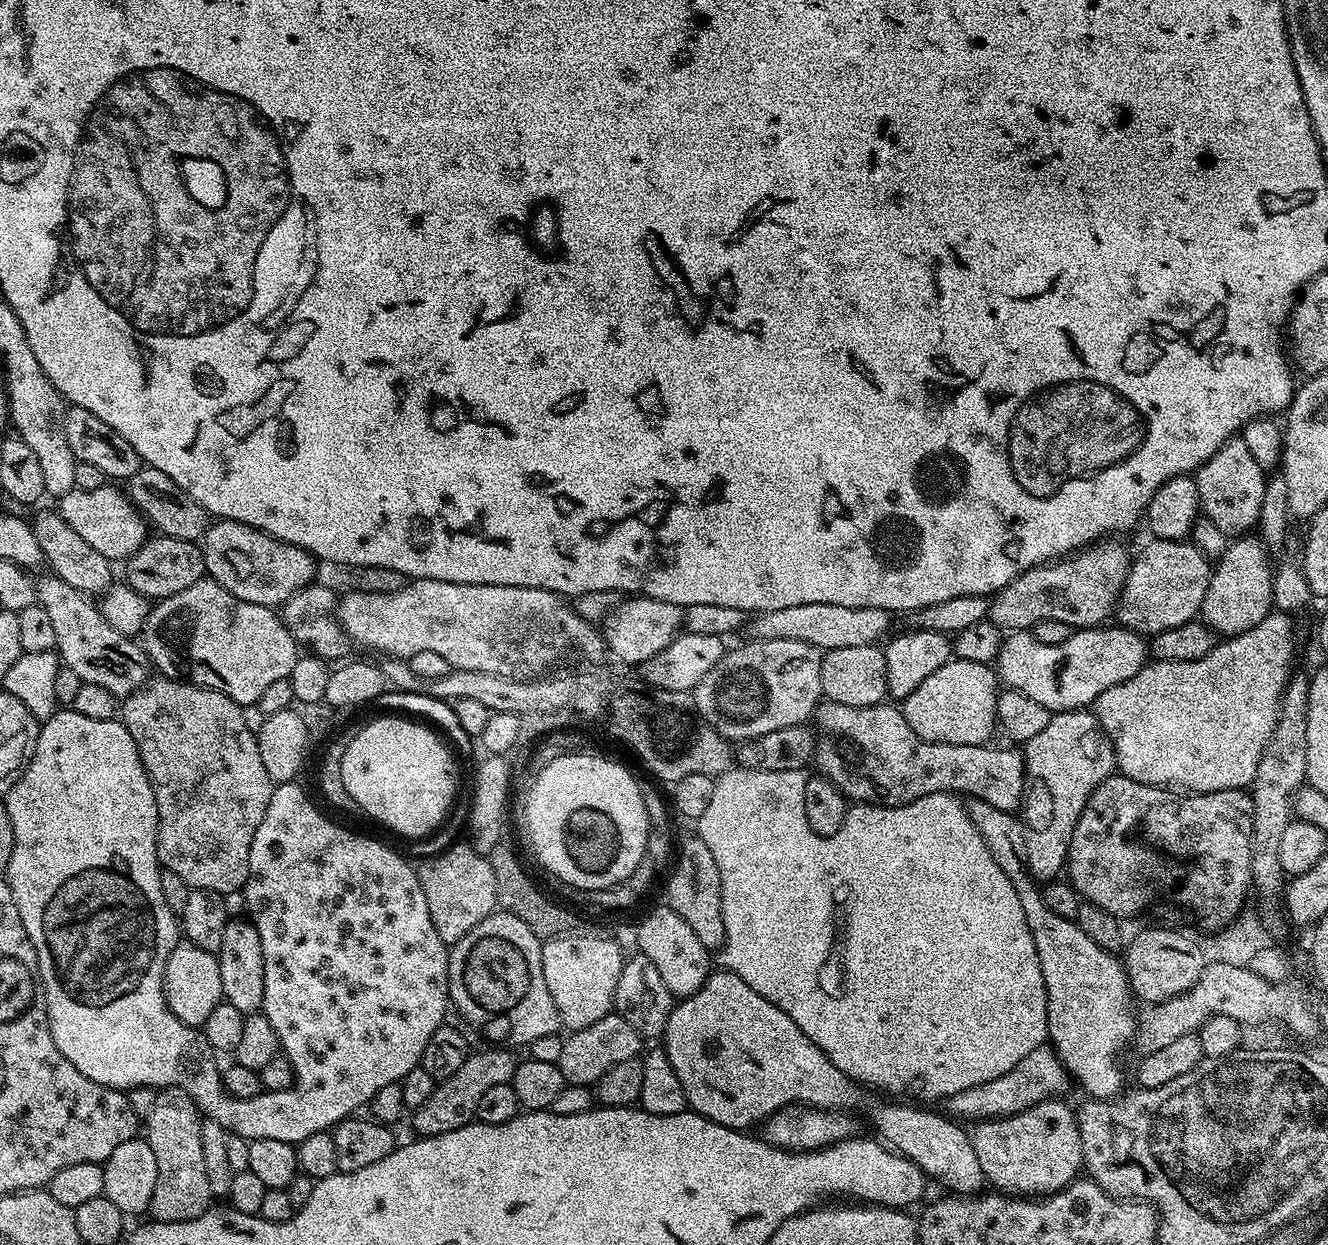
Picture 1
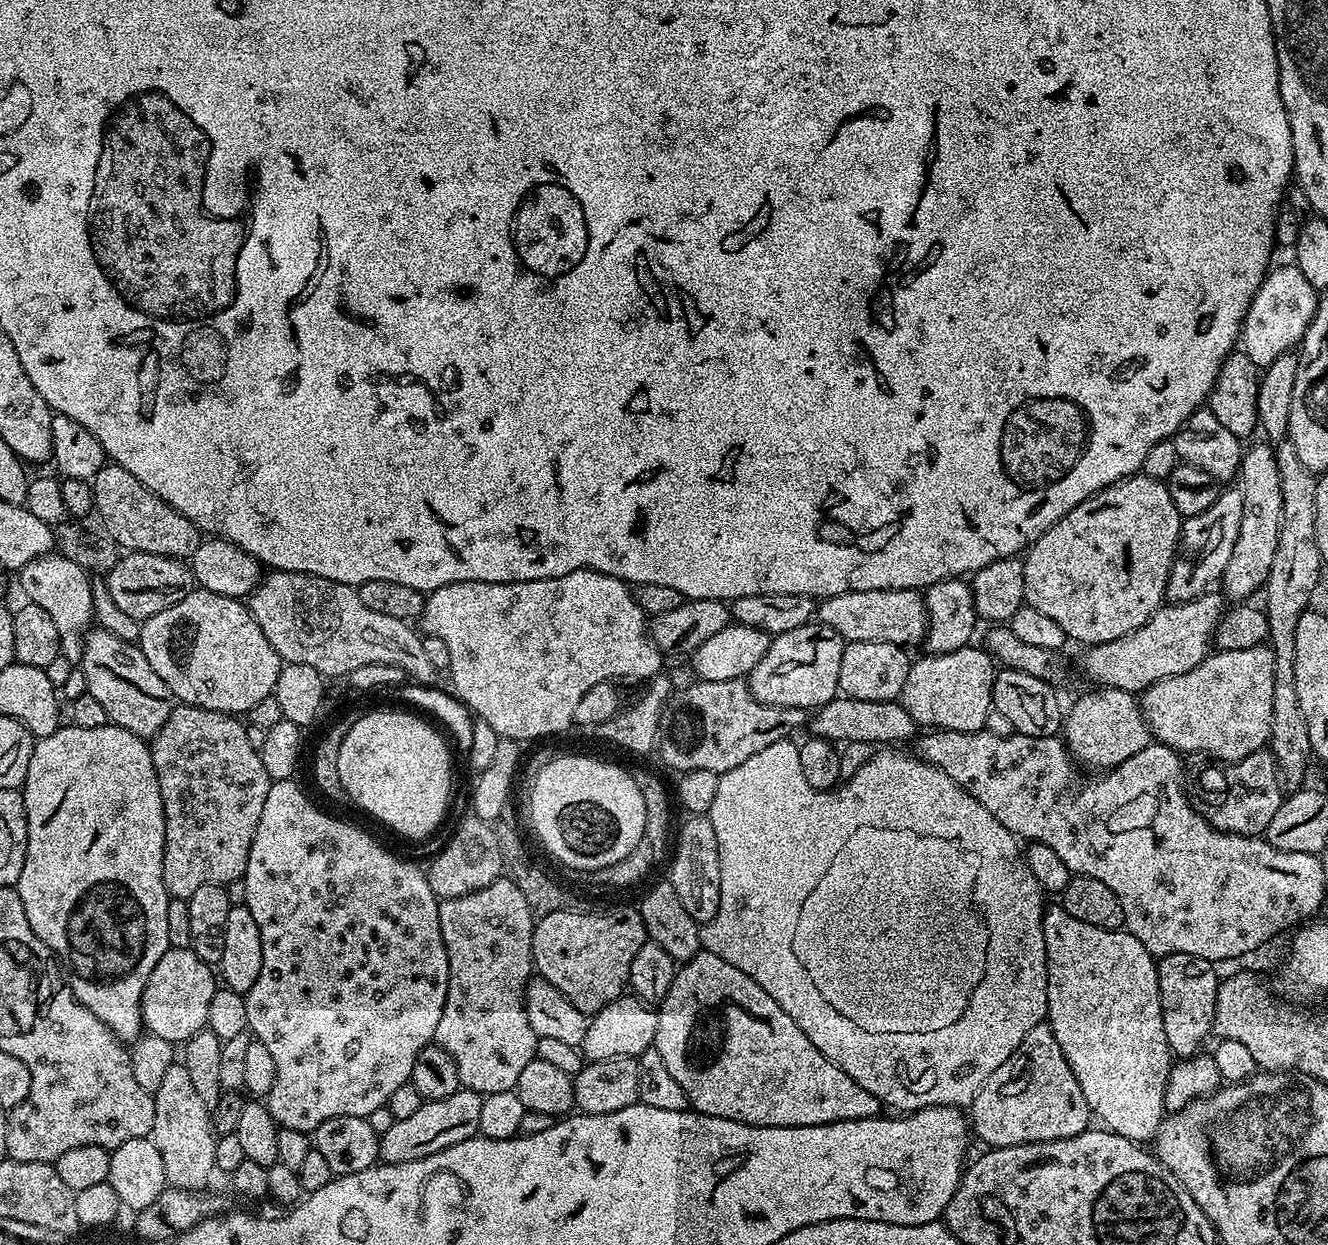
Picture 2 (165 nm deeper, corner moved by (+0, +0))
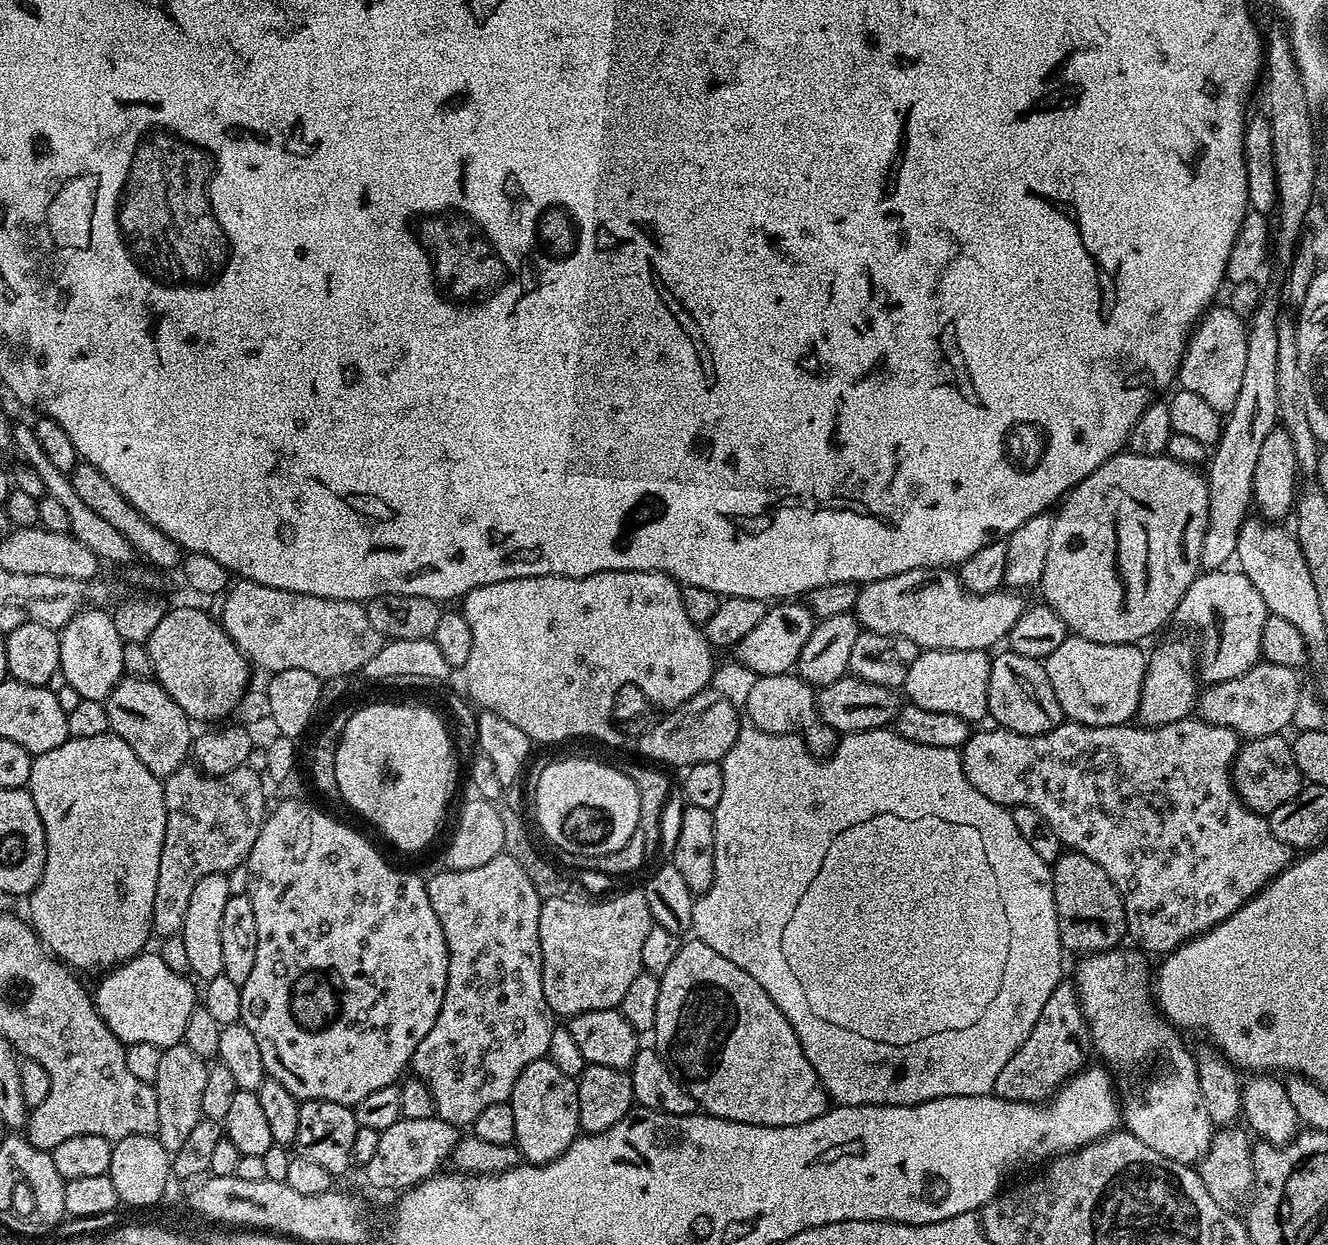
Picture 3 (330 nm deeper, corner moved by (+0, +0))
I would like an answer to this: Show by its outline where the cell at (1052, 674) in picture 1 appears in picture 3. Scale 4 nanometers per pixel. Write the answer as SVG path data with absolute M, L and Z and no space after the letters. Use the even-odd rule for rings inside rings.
M1201 571L1176 607L1175 623L1196 635L1196 671L1205 685L1238 678L1262 660L1262 626L1270 615L1268 607L1262 602L1262 594L1258 594L1258 586L1254 586L1244 572L1228 571Z

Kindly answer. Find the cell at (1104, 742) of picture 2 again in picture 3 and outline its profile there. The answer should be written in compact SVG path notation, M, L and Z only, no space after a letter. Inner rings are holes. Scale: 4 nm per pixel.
M1168 640L1150 652L1140 704L1136 708L1136 716L1143 727L1170 726L1170 722L1186 720L1193 715L1198 704L1198 673L1196 652L1189 644L1184 640Z

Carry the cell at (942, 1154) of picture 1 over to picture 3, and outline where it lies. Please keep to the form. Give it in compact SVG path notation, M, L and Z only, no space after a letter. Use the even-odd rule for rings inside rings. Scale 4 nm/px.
M688 938L681 943L674 962L659 977L654 1047L670 1074L678 1078L707 1115L754 1126L798 1126L828 1111L830 1097L814 1066L810 1066L794 1026L746 970L710 950L706 942Z

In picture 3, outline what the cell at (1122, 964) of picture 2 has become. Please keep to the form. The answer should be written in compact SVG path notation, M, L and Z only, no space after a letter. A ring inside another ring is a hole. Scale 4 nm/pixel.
M1139 951L1094 952L1083 957L1076 968L1074 983L1082 1006L1082 1014L1092 1035L1095 1055L1100 1055L1119 1085L1122 1097L1123 1127L1138 1142L1146 1142L1150 1150L1158 1150L1166 1158L1179 1164L1195 1165L1212 1144L1214 1125L1202 1102L1202 1090L1198 1090L1196 1057L1184 1045L1185 1037L1164 1019L1154 1003L1154 988L1150 983L1150 968Z

